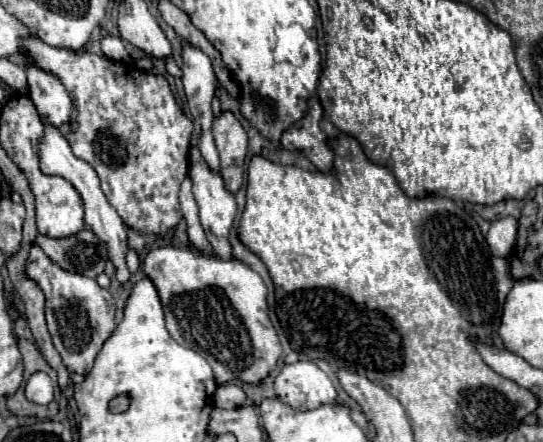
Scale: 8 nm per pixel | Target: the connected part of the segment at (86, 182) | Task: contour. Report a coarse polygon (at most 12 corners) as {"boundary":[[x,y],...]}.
{"boundary":[[43,115],[41,173],[63,177],[81,193],[85,225],[105,241],[119,283],[127,227],[109,205],[99,175],[73,155],[59,127]]}

